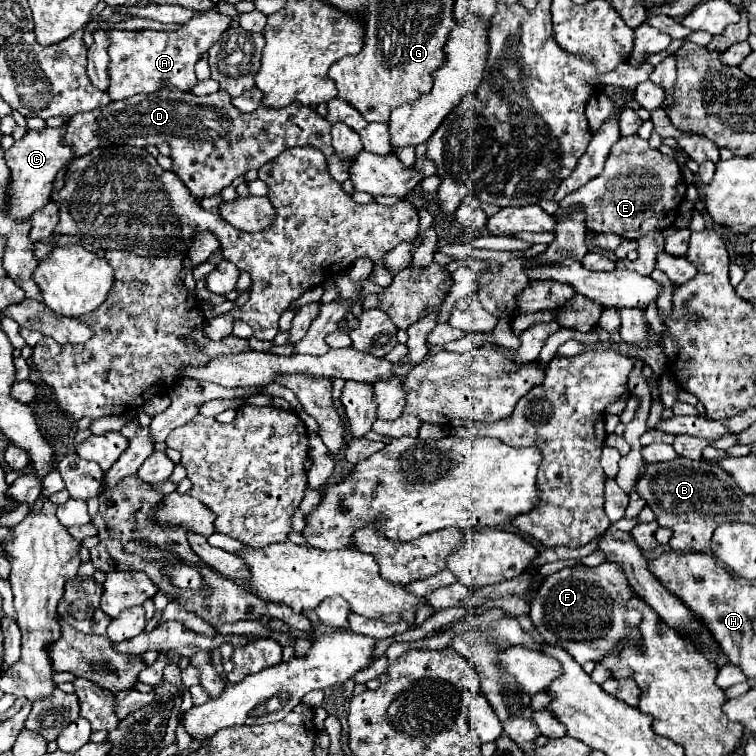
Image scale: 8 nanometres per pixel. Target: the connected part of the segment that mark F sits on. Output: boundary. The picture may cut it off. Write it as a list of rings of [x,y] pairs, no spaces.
[[[603,562],[595,568],[573,566],[545,578],[531,602],[529,616],[547,644],[561,646],[583,666],[585,662],[601,662],[609,650],[617,650],[617,642],[633,638],[633,626],[641,622],[641,614],[625,606],[633,596],[635,592],[617,564]]]

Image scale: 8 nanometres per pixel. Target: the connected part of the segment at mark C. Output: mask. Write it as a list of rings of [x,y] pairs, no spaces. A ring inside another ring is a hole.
[[[29,118],[27,126],[33,130],[29,130],[19,142],[15,142],[5,152],[5,162],[9,164],[9,172],[11,172],[9,190],[7,190],[9,218],[19,220],[19,222],[29,220],[33,216],[33,212],[41,210],[51,200],[51,186],[53,186],[57,172],[65,164],[69,164],[69,160],[73,158],[73,148],[65,146],[61,142],[61,138],[65,134],[65,126],[63,128],[45,128],[47,124],[41,118]],[[35,130],[41,130],[41,132],[35,132]]]

